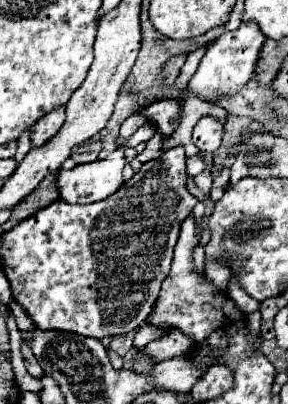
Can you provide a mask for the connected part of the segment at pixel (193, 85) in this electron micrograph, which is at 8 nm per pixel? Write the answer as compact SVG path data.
M242 22L238 30L224 32L212 46L208 46L196 74L188 82L186 96L196 96L208 104L218 104L226 98L236 96L254 74L256 56L262 48L264 38L266 36L260 32L258 24L254 22Z

